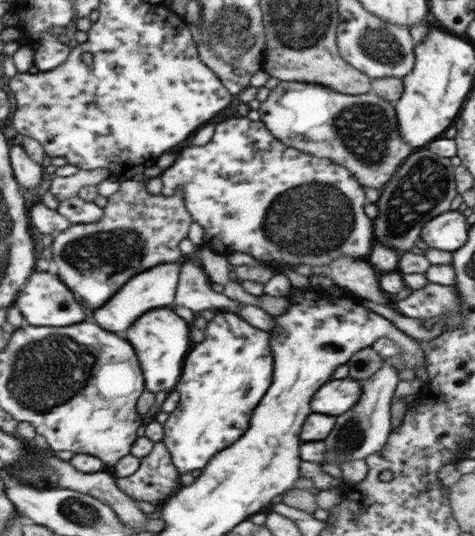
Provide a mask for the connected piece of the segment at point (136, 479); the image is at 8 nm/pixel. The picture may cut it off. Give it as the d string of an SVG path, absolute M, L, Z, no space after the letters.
M157 442L149 454L140 459L133 476L116 477L115 486L136 502L159 504L179 488L179 474L175 468L171 454Z

